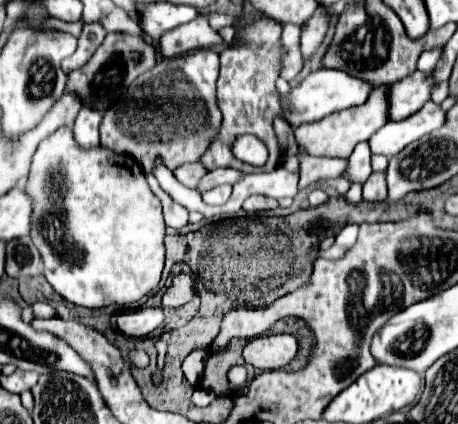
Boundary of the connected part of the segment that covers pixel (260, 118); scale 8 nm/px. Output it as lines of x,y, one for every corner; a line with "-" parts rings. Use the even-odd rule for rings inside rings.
262,18
262,20
242,28
242,38
246,40
246,44
234,46
234,48
226,48
220,54
218,106
220,106
220,110
224,114
224,120
222,120
222,126
220,126
220,136
212,142
210,150
202,156
202,164
194,162
194,164
184,164
184,166
176,168
174,176
184,186
198,188
200,178
208,170
216,170
216,168
240,168
242,172
248,172
248,174
252,174
252,172
272,172
274,168
278,168
282,152
280,152
278,142
276,142
272,120
278,116
276,78
280,74
280,62
278,62
278,56
280,56
280,32
282,32
282,24
280,22
276,22
272,18
-
242,134
254,134
256,138
260,138
266,144
268,160
266,160
266,164
262,168
254,168
254,166
238,160
232,154
232,144

